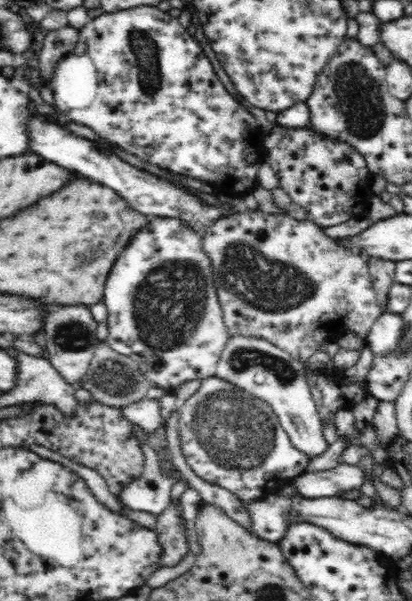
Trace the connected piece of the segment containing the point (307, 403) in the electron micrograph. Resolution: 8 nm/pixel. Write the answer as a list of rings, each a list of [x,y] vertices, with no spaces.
[[[231,336],[221,352],[216,376],[249,392],[251,396],[268,402],[279,420],[280,429],[288,433],[294,448],[304,452],[308,458],[322,454],[329,446],[305,377],[304,363],[292,358],[285,350],[268,340]]]

